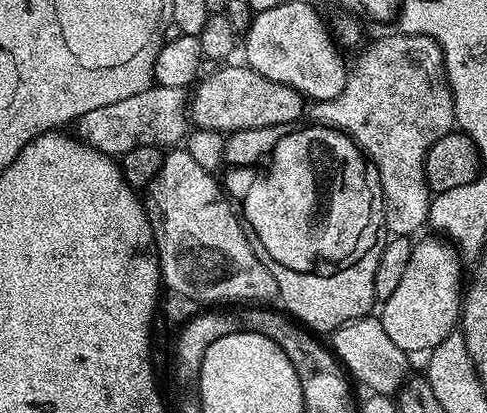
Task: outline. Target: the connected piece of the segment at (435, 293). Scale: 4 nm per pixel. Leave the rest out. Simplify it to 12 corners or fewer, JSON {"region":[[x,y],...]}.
{"region":[[413,244],[378,313],[408,355],[433,350],[459,320],[460,257]]}

